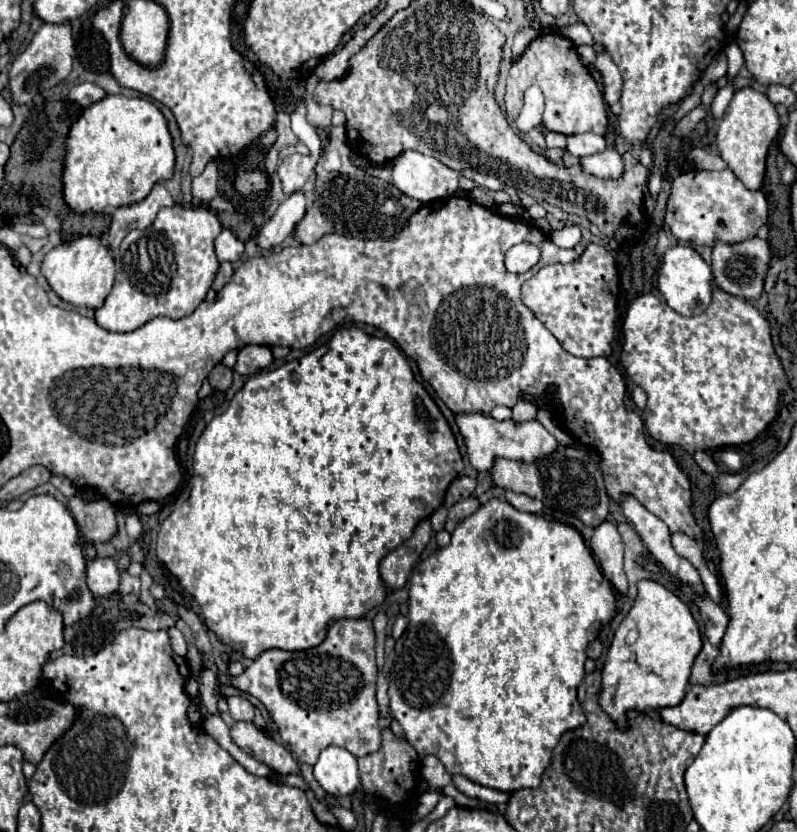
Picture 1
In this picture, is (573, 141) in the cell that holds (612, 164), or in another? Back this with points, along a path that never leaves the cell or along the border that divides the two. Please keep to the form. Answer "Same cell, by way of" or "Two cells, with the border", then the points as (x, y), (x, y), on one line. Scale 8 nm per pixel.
Two cells, with the border (579, 158), (586, 157), (587, 155), (593, 155), (593, 153), (600, 153), (601, 151), (605, 151), (605, 149), (608, 146)

